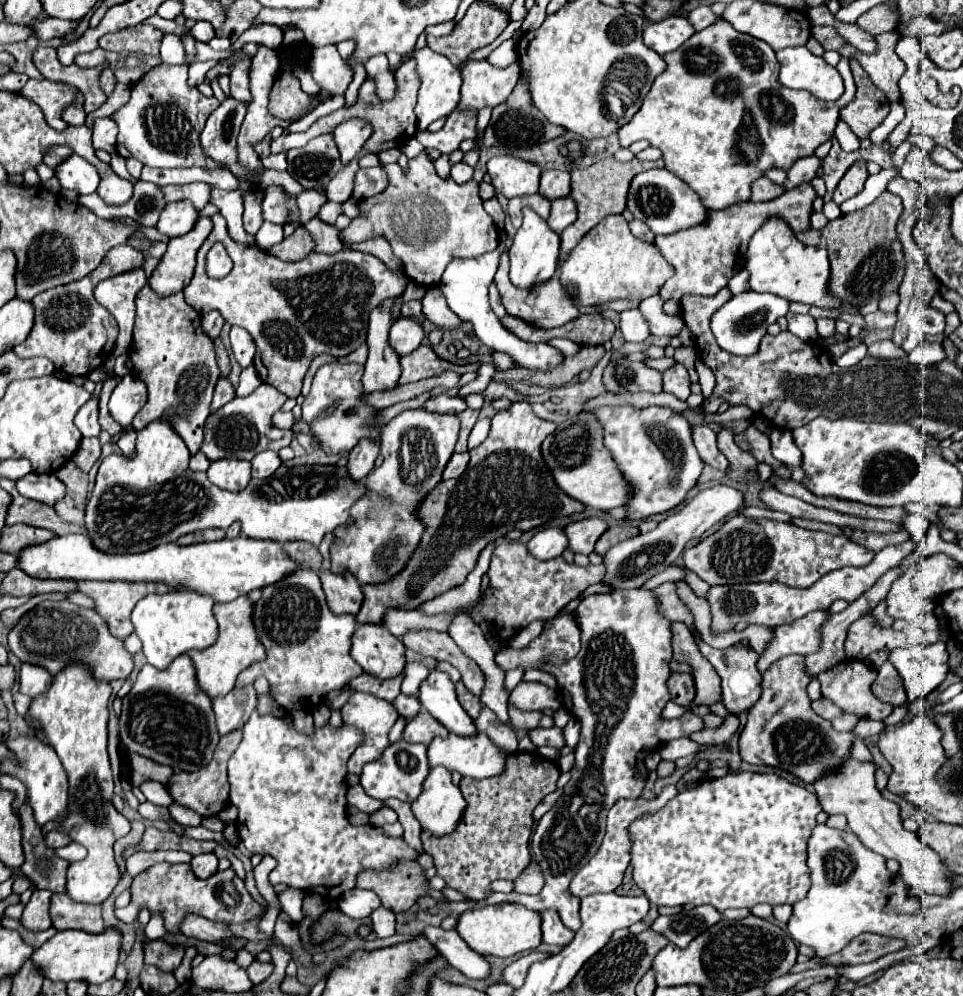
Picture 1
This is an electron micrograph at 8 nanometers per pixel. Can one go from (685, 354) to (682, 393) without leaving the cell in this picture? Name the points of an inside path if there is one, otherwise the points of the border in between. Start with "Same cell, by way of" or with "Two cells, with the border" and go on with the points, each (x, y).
Two cells, with the border (675, 362), (680, 362), (680, 364), (683, 364), (686, 367), (691, 383)

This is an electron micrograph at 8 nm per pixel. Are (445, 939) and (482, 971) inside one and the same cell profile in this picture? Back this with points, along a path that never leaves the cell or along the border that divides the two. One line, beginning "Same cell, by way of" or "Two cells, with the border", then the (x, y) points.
Same cell, by way of (458, 955)

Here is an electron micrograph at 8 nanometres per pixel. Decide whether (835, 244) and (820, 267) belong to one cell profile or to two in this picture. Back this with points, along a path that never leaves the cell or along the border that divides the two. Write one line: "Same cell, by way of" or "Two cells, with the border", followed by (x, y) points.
Two cells, with the border (795, 234), (802, 244), (825, 248), (828, 251), (830, 261), (828, 292), (830, 296), (859, 309)

